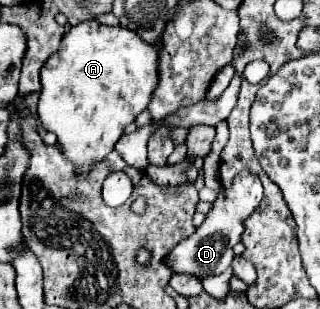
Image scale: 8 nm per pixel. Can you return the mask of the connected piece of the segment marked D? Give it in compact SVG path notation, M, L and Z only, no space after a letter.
M241 171L239 175L233 177L231 187L227 187L227 189L223 187L219 191L219 195L213 201L213 207L207 213L203 225L197 227L197 231L191 237L183 239L167 255L165 263L177 273L191 273L191 275L197 275L197 277L223 273L235 257L233 247L241 241L243 219L247 219L255 211L255 207L261 203L261 199L263 199L263 185L261 185L259 177L253 175L251 171Z

